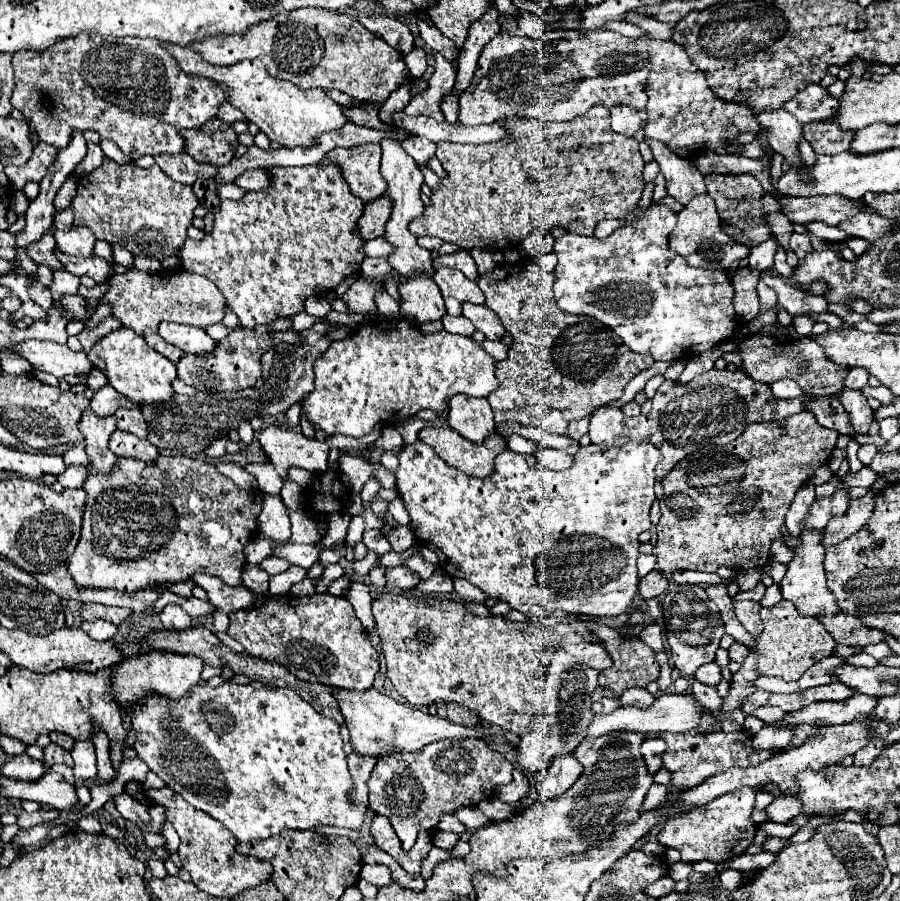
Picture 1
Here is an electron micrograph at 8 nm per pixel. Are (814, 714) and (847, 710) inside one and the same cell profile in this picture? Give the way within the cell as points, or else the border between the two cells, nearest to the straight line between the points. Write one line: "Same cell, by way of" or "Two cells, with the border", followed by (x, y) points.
Same cell, by way of (830, 716)

